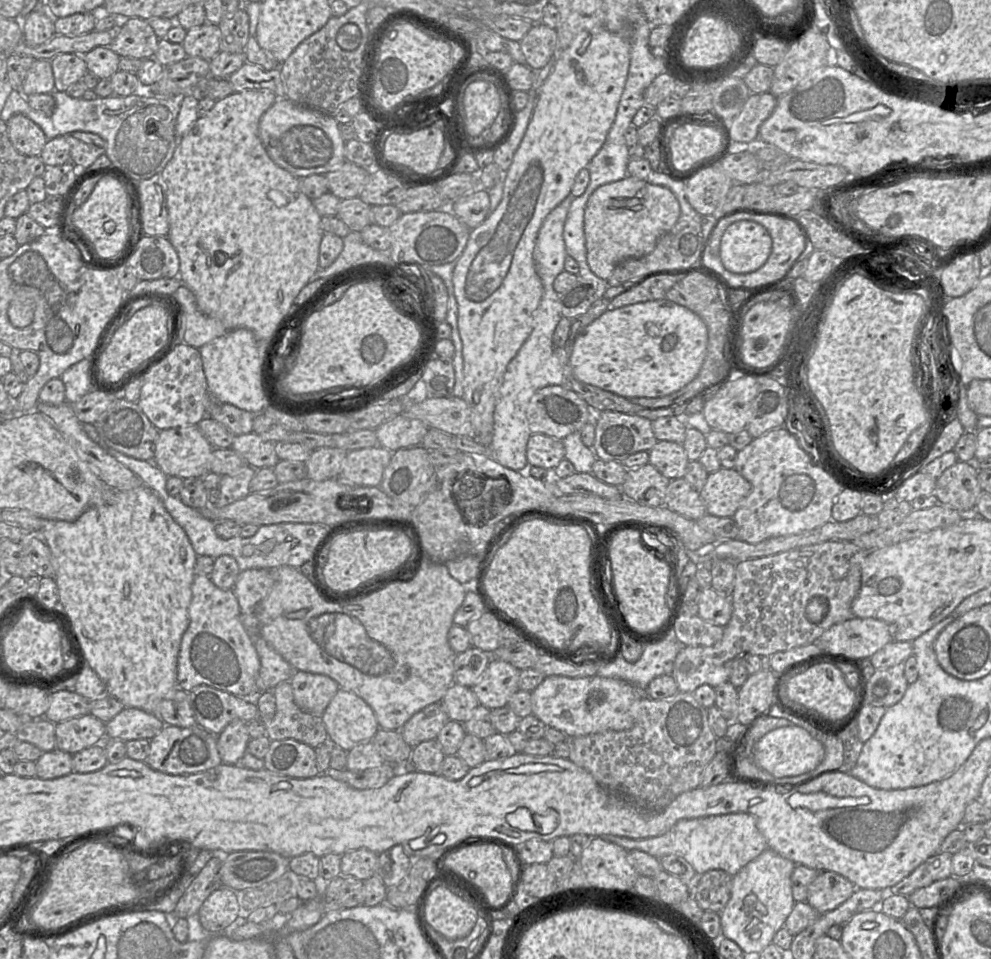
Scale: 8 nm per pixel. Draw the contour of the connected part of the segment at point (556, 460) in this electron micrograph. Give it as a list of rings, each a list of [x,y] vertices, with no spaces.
[[[531,434],[527,442],[526,458],[531,466],[554,470],[565,458],[562,440],[544,434]]]

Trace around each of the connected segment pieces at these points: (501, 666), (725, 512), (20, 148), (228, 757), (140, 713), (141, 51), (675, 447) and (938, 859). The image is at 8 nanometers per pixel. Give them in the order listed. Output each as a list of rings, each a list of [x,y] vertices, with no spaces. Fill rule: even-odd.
[[[491,659],[480,680],[472,688],[480,705],[492,710],[507,706],[518,688],[520,671],[508,662]]]
[[[721,467],[709,473],[700,496],[708,514],[733,517],[742,501],[750,494],[752,486],[735,468]]]
[[[15,114],[6,124],[10,141],[18,152],[40,156],[48,139],[36,123],[23,114]]]
[[[234,720],[217,737],[217,748],[222,763],[235,765],[239,762],[250,741],[247,723]]]
[[[124,708],[106,723],[106,738],[151,740],[161,732],[165,724],[153,713],[138,708]]]
[[[137,17],[129,18],[120,28],[109,48],[120,57],[153,58],[159,38],[149,23]]]
[[[657,441],[648,453],[649,463],[663,476],[670,480],[684,478],[689,459],[683,444]]]
[[[936,853],[929,857],[903,880],[892,887],[881,889],[884,898],[892,895],[908,897],[919,888],[952,876],[952,856],[950,853]]]

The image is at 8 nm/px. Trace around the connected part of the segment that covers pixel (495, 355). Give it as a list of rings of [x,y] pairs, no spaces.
[[[606,28],[584,30],[573,39],[539,88],[536,106],[524,137],[505,172],[502,199],[498,207],[476,228],[470,230],[466,247],[452,274],[458,305],[458,331],[462,341],[463,396],[471,409],[474,440],[490,446],[494,410],[500,398],[506,367],[533,330],[534,313],[543,296],[533,251],[538,232],[547,215],[571,193],[576,176],[603,146],[615,120],[630,66],[630,44]]]

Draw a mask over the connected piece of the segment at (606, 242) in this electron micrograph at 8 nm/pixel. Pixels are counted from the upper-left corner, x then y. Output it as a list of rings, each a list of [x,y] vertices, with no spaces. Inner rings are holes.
[[[627,176],[622,180],[598,187],[589,197],[584,213],[586,258],[590,270],[599,278],[608,280],[621,261],[641,258],[651,253],[659,239],[672,229],[680,217],[681,209],[677,198],[664,186]]]

